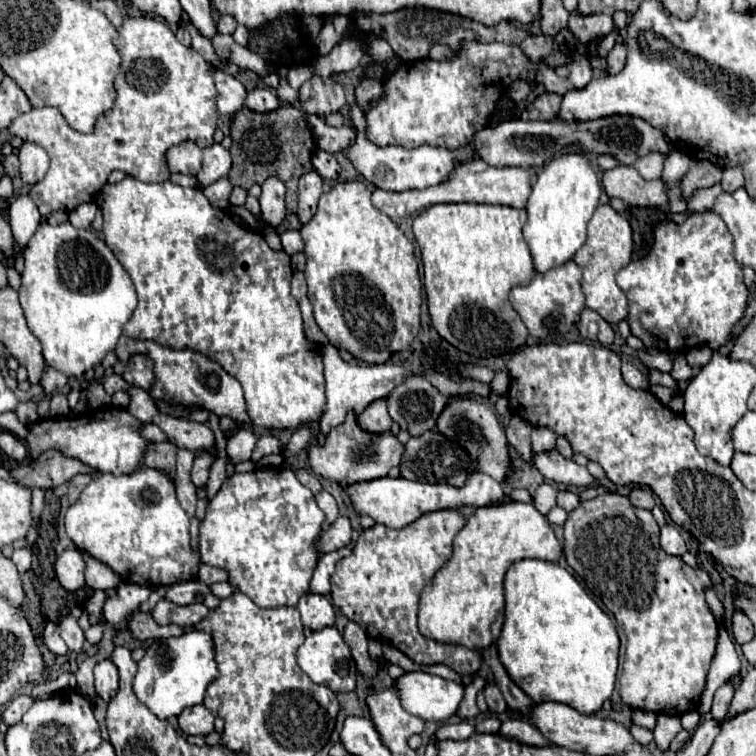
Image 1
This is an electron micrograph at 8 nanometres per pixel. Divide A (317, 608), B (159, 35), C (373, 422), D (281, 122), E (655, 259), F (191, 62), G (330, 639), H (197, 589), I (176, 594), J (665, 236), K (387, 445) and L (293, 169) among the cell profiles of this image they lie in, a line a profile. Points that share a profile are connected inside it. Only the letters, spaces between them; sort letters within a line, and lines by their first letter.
A
B F
C
D L
E J
G
H I
K

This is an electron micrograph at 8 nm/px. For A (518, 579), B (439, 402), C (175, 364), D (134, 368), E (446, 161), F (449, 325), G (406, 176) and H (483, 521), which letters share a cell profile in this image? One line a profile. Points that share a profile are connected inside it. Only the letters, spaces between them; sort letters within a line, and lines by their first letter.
A
B
C
D
E G
F
H

